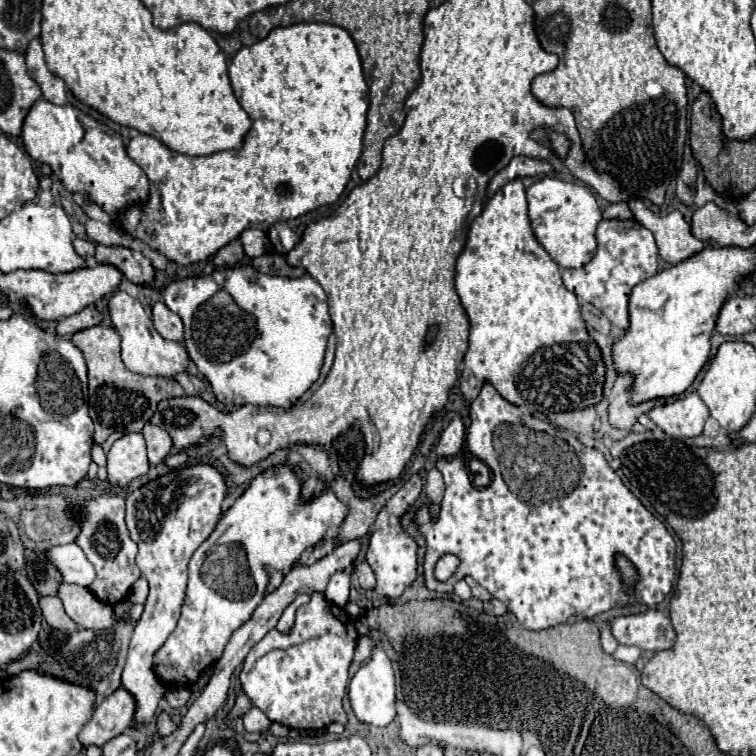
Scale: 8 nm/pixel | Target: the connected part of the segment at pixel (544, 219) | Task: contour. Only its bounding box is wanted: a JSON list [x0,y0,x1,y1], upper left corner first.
[528,176,602,268]

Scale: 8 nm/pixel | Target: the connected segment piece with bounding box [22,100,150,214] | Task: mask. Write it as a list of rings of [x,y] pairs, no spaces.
[[[38,100],[24,120],[22,140],[26,152],[34,160],[46,162],[68,192],[80,192],[86,200],[108,214],[148,200],[148,176],[134,160],[128,158],[122,136],[114,130],[106,132],[100,122],[70,104],[56,106],[48,100]]]

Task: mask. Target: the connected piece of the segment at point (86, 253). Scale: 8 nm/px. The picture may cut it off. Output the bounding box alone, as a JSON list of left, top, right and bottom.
[74,238,96,260]

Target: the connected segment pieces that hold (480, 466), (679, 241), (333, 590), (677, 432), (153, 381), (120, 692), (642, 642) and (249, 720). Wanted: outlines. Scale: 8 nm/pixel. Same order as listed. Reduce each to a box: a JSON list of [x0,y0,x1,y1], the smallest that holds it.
[[468,456,490,486],[628,198,712,264],[324,570,350,608],[648,392,710,438],[72,326,184,444],[80,688,136,746],[612,608,676,652],[244,708,272,732]]

